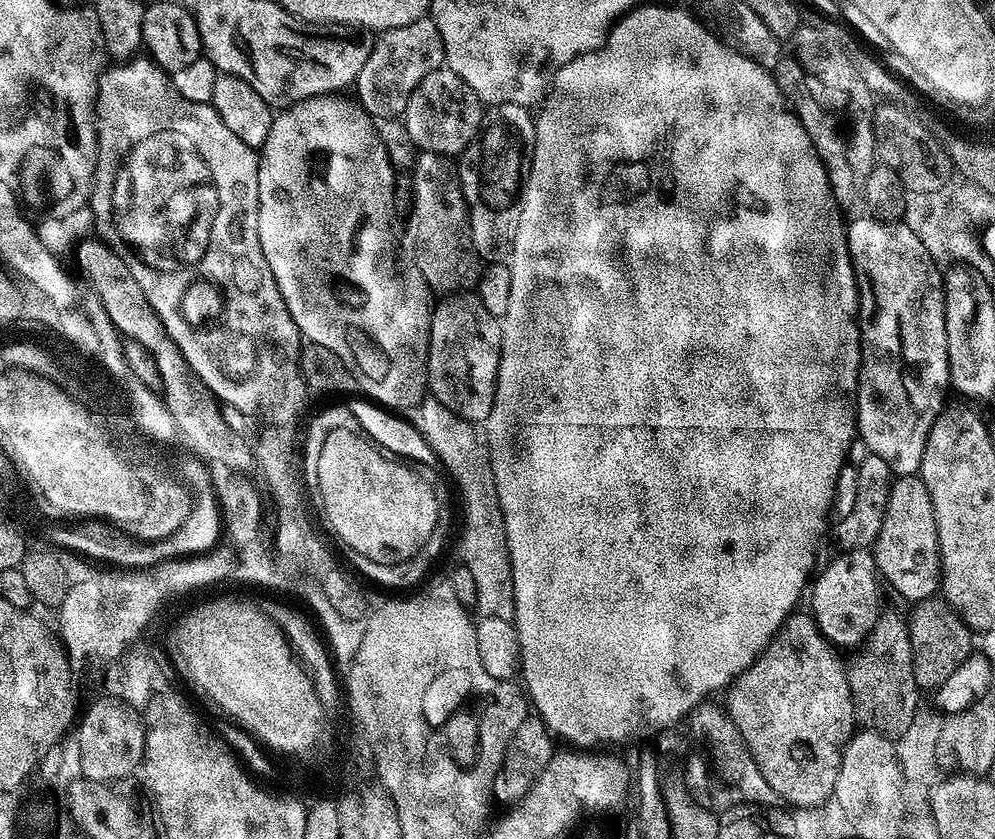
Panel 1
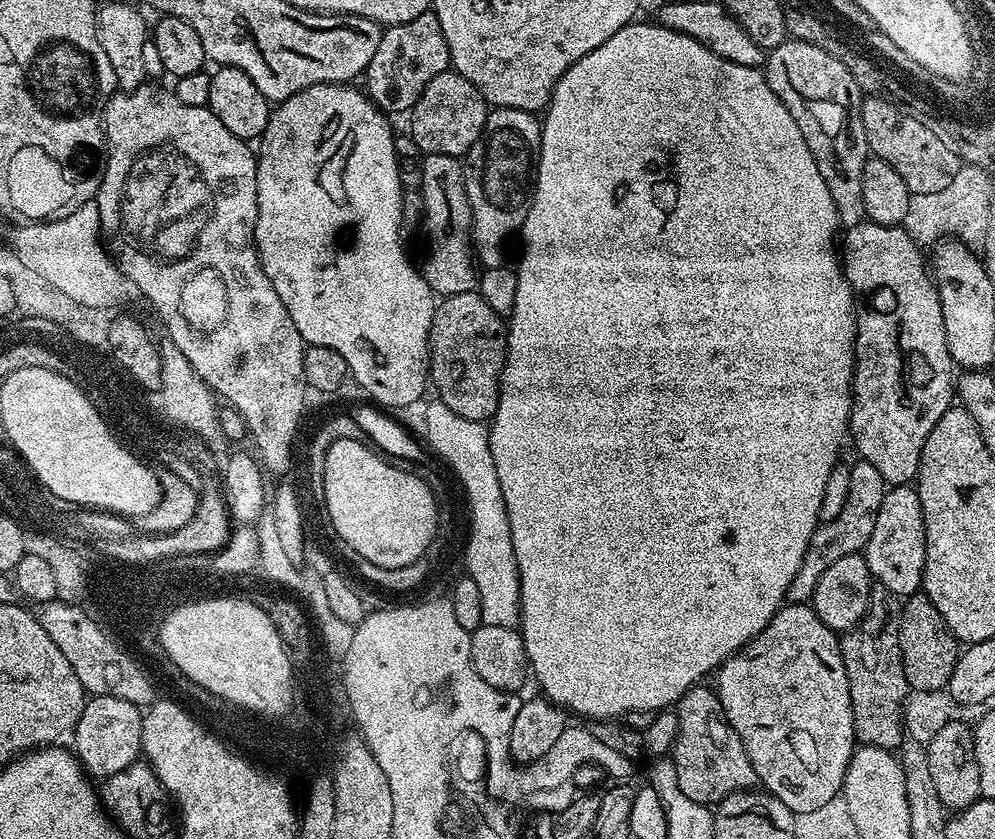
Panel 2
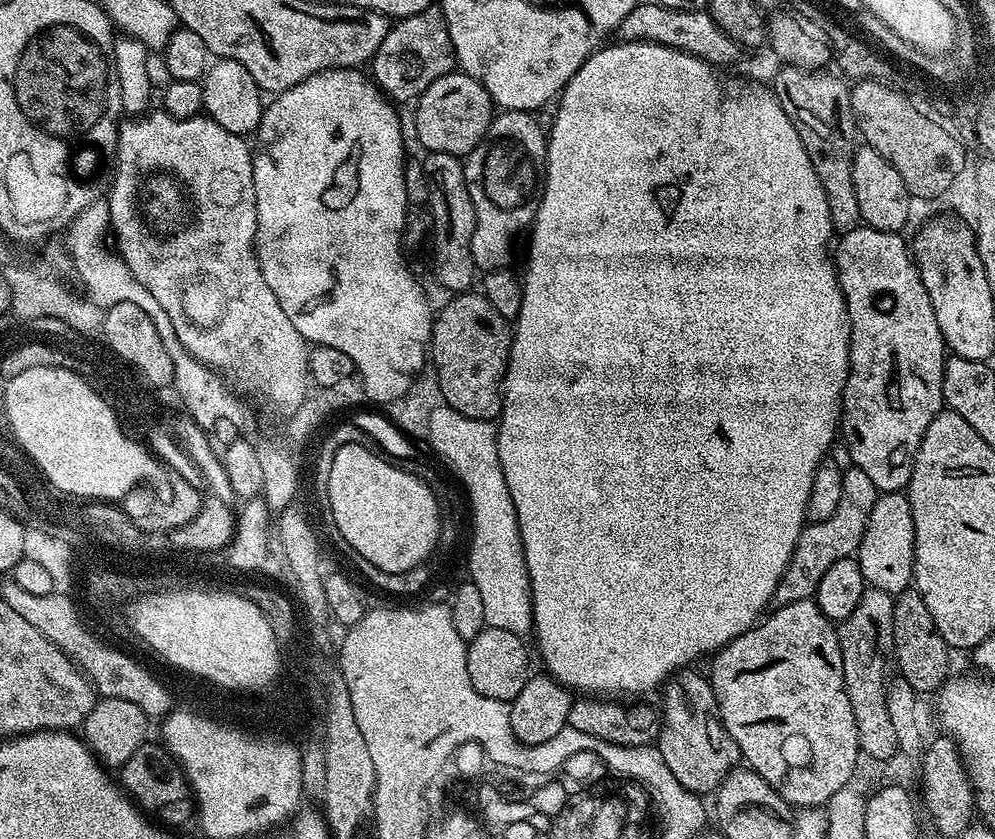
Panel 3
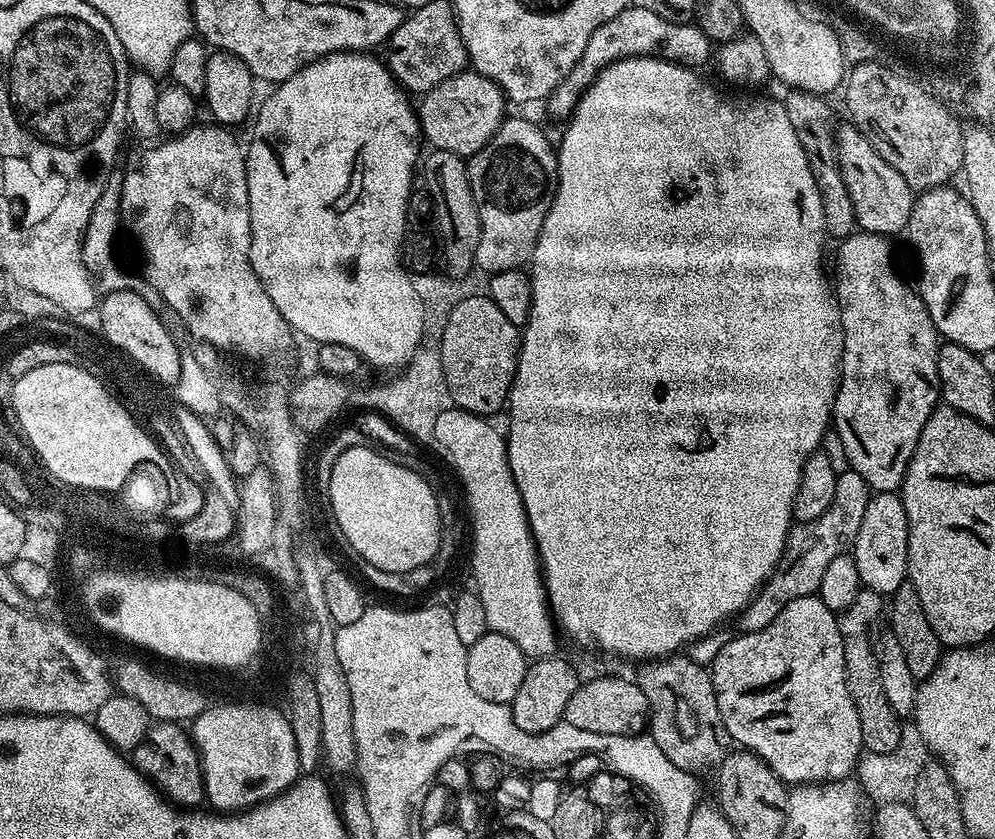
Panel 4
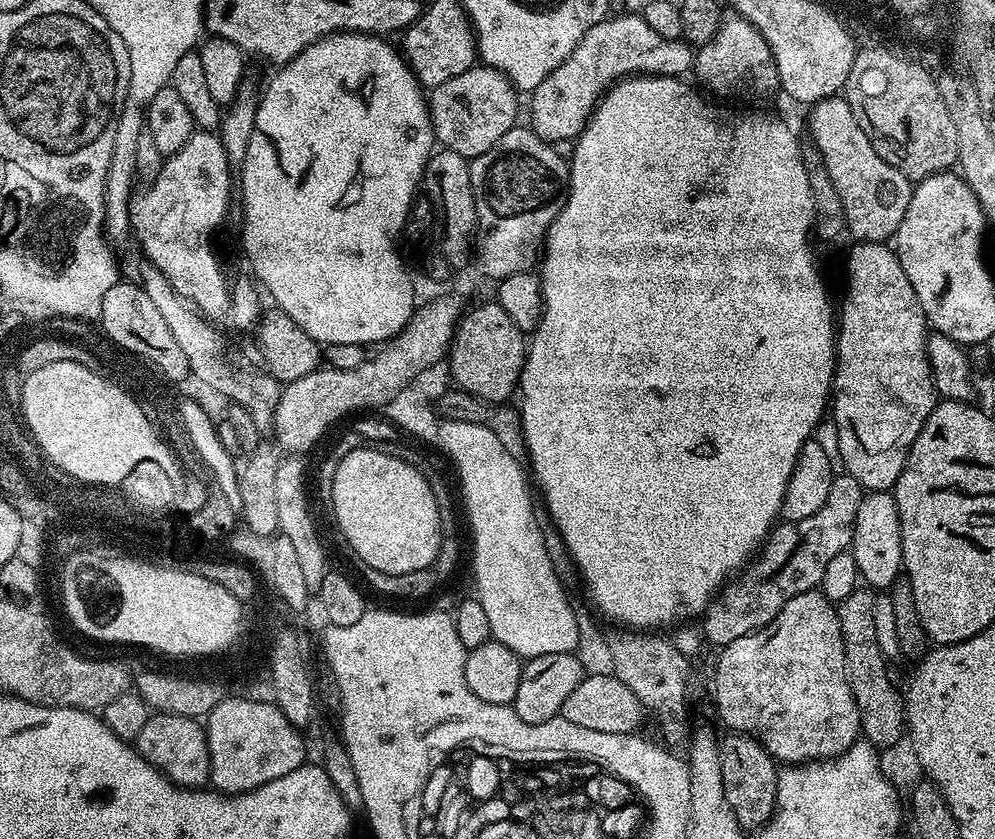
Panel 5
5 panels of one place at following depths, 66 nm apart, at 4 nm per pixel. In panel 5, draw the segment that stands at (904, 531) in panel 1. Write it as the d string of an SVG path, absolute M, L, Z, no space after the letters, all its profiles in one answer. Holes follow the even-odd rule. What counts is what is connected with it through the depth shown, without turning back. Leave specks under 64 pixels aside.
M865 491L858 505L858 516L854 518L854 534L851 549L854 562L858 562L860 579L869 589L891 589L895 580L901 579L904 559L902 558L902 530L898 522L896 497L891 491Z

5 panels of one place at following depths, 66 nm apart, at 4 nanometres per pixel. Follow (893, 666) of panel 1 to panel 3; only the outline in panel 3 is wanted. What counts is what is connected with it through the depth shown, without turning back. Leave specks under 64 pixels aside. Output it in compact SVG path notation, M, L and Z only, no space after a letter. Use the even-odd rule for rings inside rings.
M865 587L862 598L858 598L858 606L854 606L854 611L838 624L846 698L850 698L854 710L861 753L872 760L888 760L900 751L897 731L887 709L888 685L884 678L884 648L886 652L892 643L895 605L893 593Z

